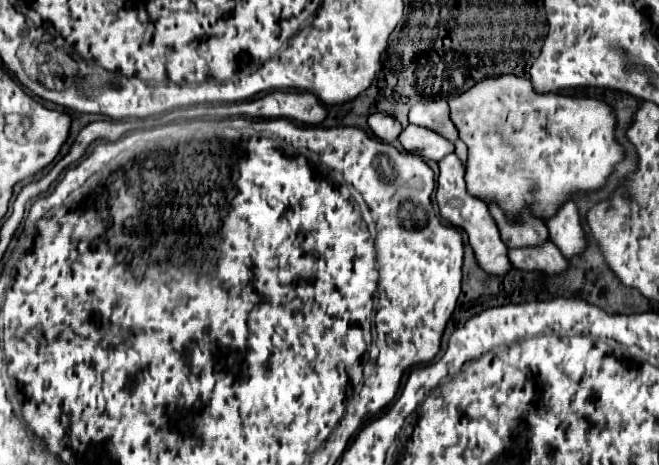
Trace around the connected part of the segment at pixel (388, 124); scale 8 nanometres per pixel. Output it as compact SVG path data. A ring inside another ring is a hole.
M382 112L372 114L368 118L368 126L374 132L374 136L380 138L382 142L394 142L402 132L400 122L394 116L388 116L388 114L382 114Z

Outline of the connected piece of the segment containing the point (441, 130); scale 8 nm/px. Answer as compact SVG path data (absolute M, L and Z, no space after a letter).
M430 100L430 102L418 102L410 108L408 120L416 126L430 128L438 134L442 134L446 140L456 140L458 130L452 124L448 116L448 102L446 100Z

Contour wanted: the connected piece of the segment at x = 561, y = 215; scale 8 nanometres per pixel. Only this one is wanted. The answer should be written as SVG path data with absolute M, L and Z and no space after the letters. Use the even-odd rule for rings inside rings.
M564 202L554 216L544 220L544 224L550 232L550 238L554 240L554 244L558 244L560 252L566 258L576 256L586 248L584 230L580 226L578 208L574 202Z

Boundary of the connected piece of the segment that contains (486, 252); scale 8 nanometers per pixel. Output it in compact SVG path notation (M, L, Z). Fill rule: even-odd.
M448 154L442 162L440 162L440 176L438 176L438 188L436 188L436 200L440 206L440 214L444 220L448 220L450 224L462 228L468 234L470 246L474 248L476 260L478 264L490 272L490 274L506 274L512 264L508 260L508 246L502 242L498 226L494 222L494 218L490 216L486 204L482 200L478 200L476 196L470 196L466 182L464 182L464 168L462 162L458 160L456 154Z

